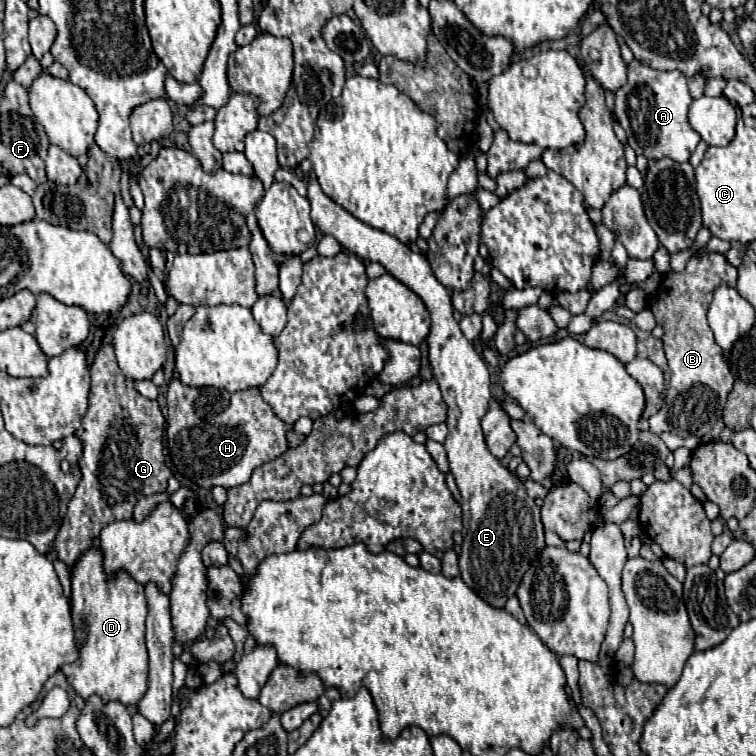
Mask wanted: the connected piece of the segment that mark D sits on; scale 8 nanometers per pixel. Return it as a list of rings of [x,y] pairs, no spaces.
[[[94,547],[82,553],[80,561],[72,567],[72,619],[76,621],[80,651],[78,661],[62,667],[66,681],[84,701],[90,695],[98,695],[104,703],[120,701],[126,707],[134,707],[148,689],[144,587],[124,571],[114,577],[106,575],[102,553]]]

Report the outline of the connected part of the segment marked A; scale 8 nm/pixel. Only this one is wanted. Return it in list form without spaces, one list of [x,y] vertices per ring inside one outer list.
[[[640,61],[628,65],[628,81],[616,91],[616,117],[628,135],[628,145],[648,159],[670,157],[678,163],[688,161],[690,153],[702,141],[688,123],[692,97],[682,71],[658,71]]]

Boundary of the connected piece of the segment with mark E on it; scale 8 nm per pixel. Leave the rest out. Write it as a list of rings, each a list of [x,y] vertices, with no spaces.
[[[304,173],[302,181],[308,187],[308,201],[312,205],[310,215],[314,225],[324,235],[332,235],[344,249],[358,255],[362,261],[380,263],[390,275],[412,289],[424,301],[430,313],[432,327],[426,339],[428,359],[448,405],[446,425],[450,433],[444,441],[444,447],[448,453],[450,471],[454,473],[458,491],[462,495],[464,543],[460,553],[460,573],[462,581],[478,597],[496,609],[504,609],[504,603],[516,595],[524,573],[536,555],[546,547],[546,543],[544,527],[540,521],[540,507],[536,507],[534,499],[528,497],[524,483],[488,451],[484,441],[480,421],[492,401],[488,367],[476,353],[474,345],[460,331],[458,321],[452,317],[454,307],[450,301],[450,291],[436,279],[428,259],[420,253],[414,253],[396,237],[358,221],[354,215],[326,197],[310,173]]]

